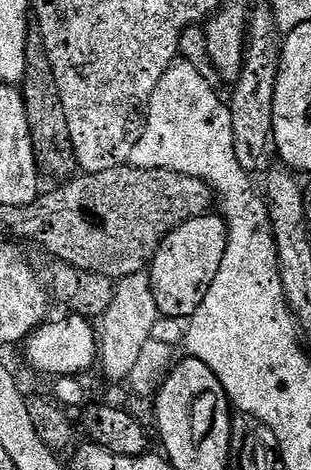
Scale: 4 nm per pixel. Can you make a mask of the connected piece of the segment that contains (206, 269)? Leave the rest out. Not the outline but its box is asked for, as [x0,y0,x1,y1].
[150,214,228,322]

